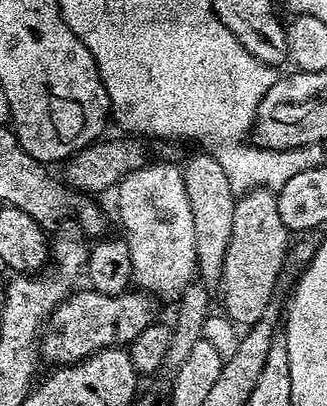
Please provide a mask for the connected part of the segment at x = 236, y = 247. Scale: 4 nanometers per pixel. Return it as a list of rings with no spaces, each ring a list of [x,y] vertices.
[[[269,188],[249,190],[240,195],[235,204],[235,220],[231,220],[231,244],[227,244],[227,256],[223,260],[223,276],[219,283],[221,302],[229,313],[230,323],[238,327],[248,328],[267,312],[269,305],[274,303],[273,293],[277,290],[277,281],[281,278],[281,269],[286,269],[287,255],[291,245],[291,231],[283,224],[279,216],[279,204],[276,193]]]

